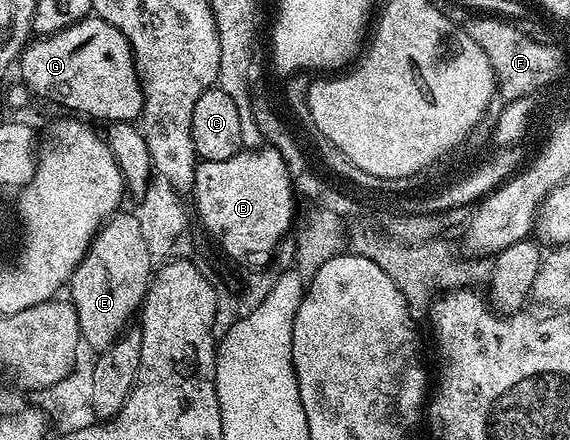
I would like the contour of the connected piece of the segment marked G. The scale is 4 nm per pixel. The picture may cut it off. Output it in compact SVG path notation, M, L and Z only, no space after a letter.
M87 17L68 29L27 42L20 56L21 67L21 82L33 94L35 91L40 98L67 107L70 110L67 112L91 120L106 119L107 124L133 124L141 116L142 83L138 79L134 54L124 33L108 25L108 21Z

